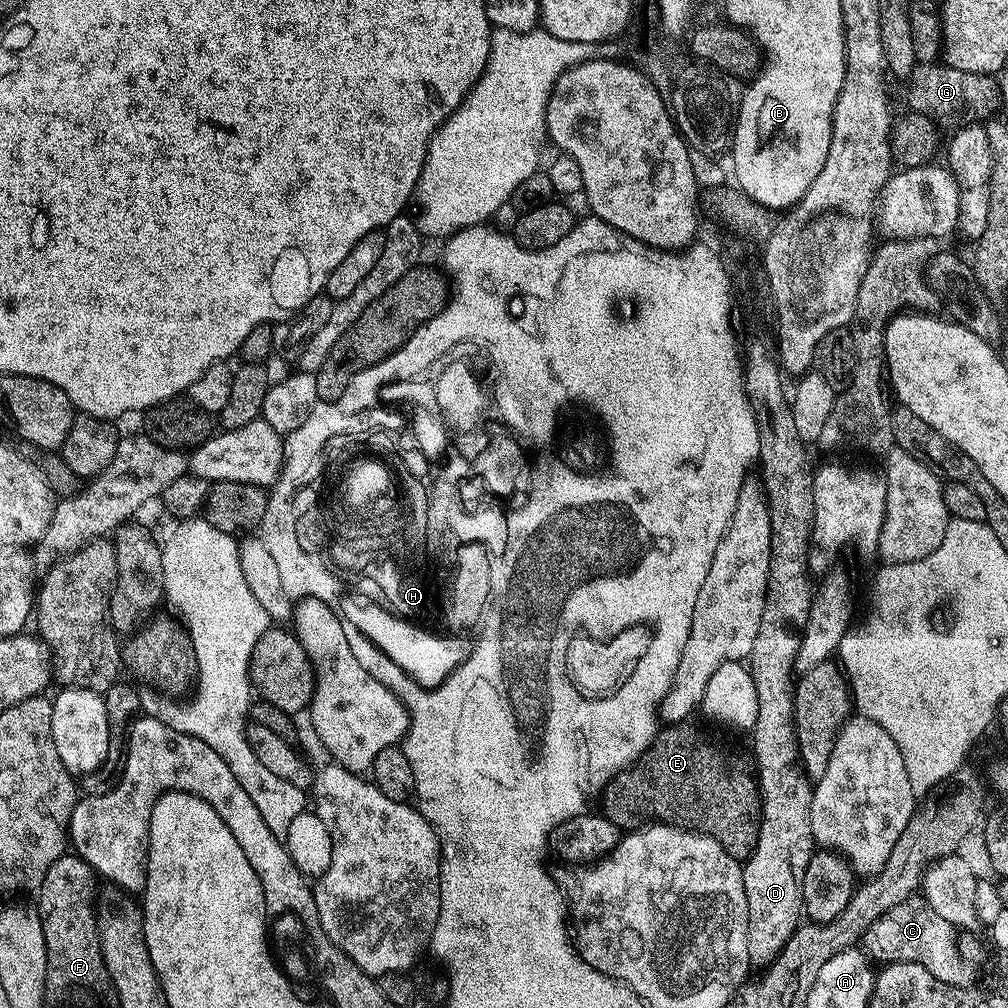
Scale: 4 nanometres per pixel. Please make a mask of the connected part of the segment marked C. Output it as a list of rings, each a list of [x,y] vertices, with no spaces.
[[[917,894],[906,898],[906,902],[898,902],[866,930],[862,941],[863,951],[867,952],[873,961],[881,965],[910,962],[930,970],[938,982],[946,982],[950,986],[969,987],[973,983],[973,965],[962,962],[956,946],[957,929],[952,927],[923,895]]]

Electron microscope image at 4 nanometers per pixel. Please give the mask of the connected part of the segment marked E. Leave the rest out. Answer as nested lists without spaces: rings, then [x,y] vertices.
[[[692,722],[664,726],[656,733],[655,740],[629,768],[623,768],[609,780],[602,790],[604,808],[602,815],[621,830],[636,830],[641,827],[640,816],[649,816],[652,822],[671,824],[689,832],[714,838],[735,860],[745,861],[752,855],[760,833],[760,790],[753,769],[736,752],[715,744]]]

